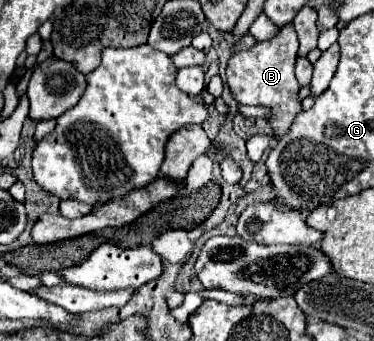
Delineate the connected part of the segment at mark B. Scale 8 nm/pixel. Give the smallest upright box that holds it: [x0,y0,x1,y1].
[227,23,301,139]

